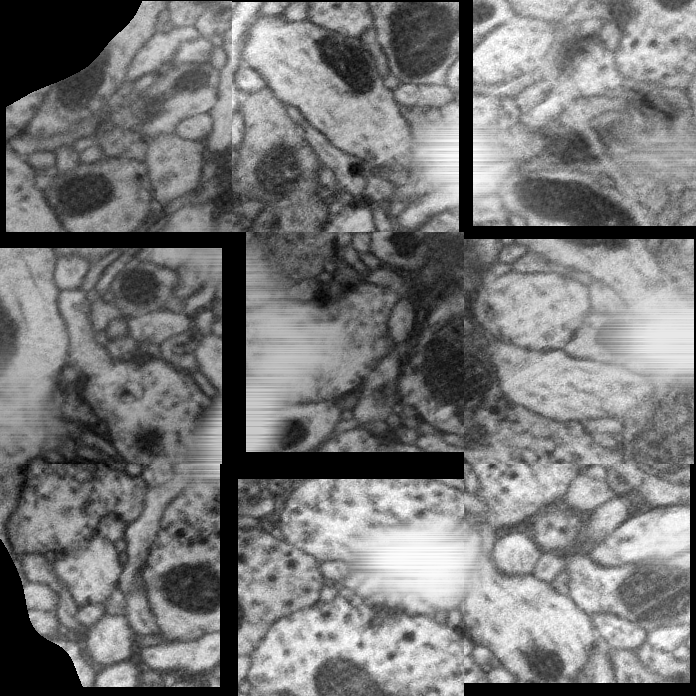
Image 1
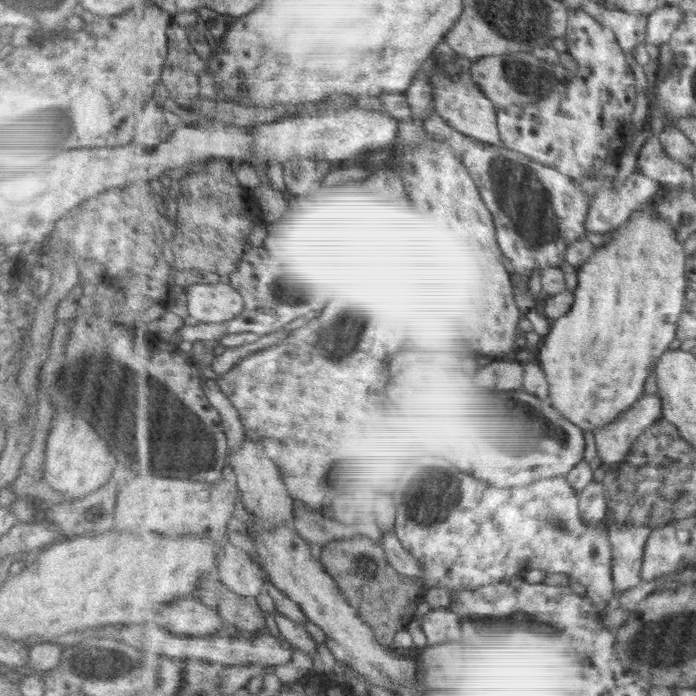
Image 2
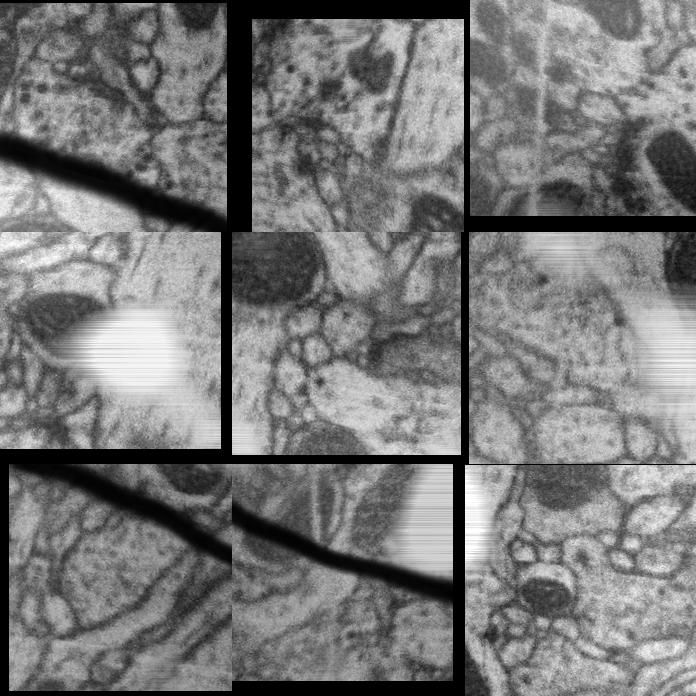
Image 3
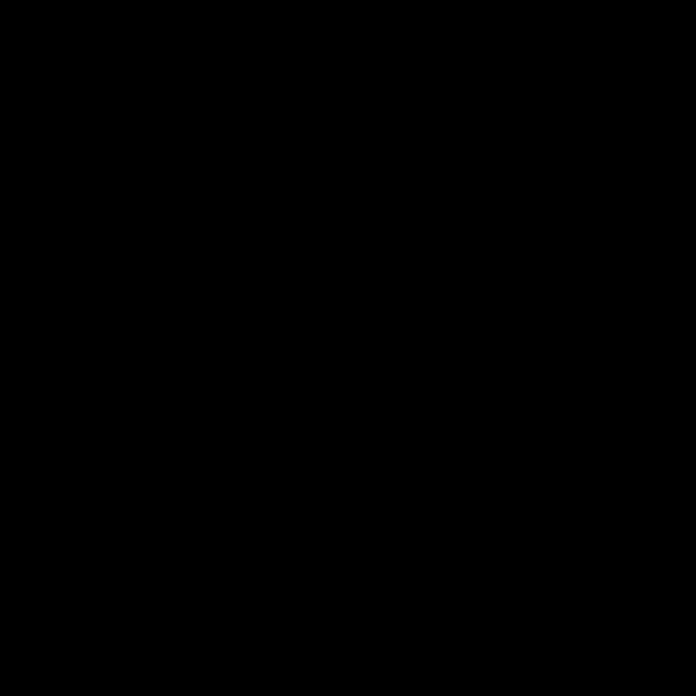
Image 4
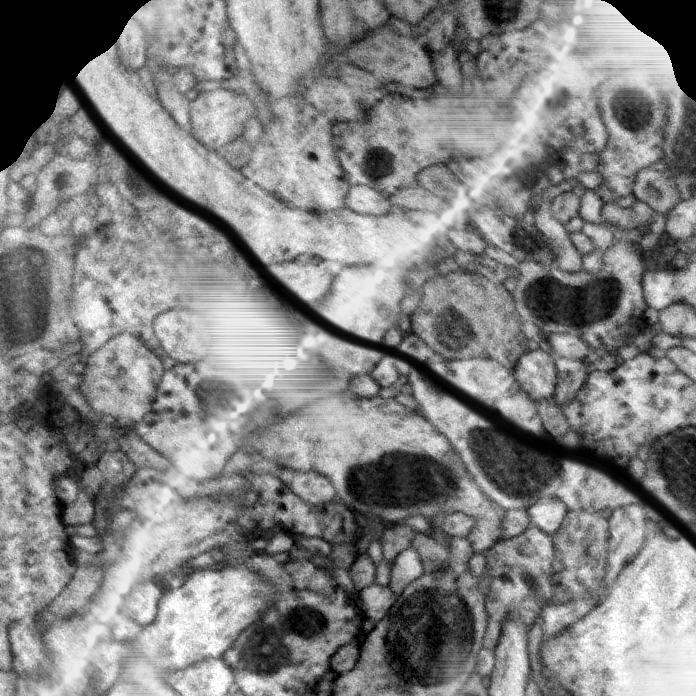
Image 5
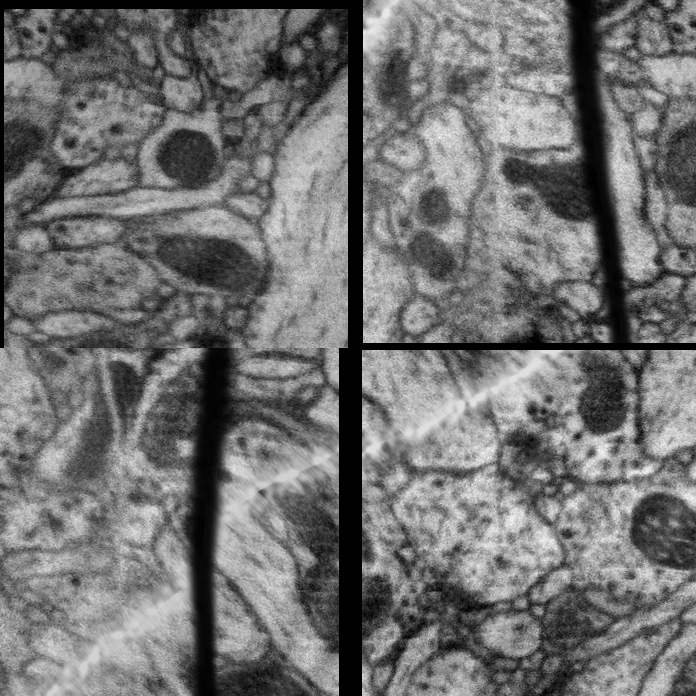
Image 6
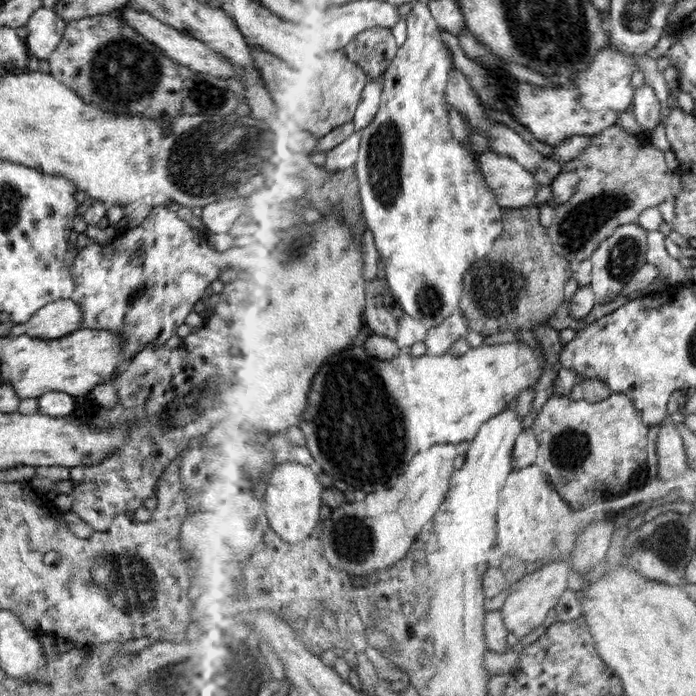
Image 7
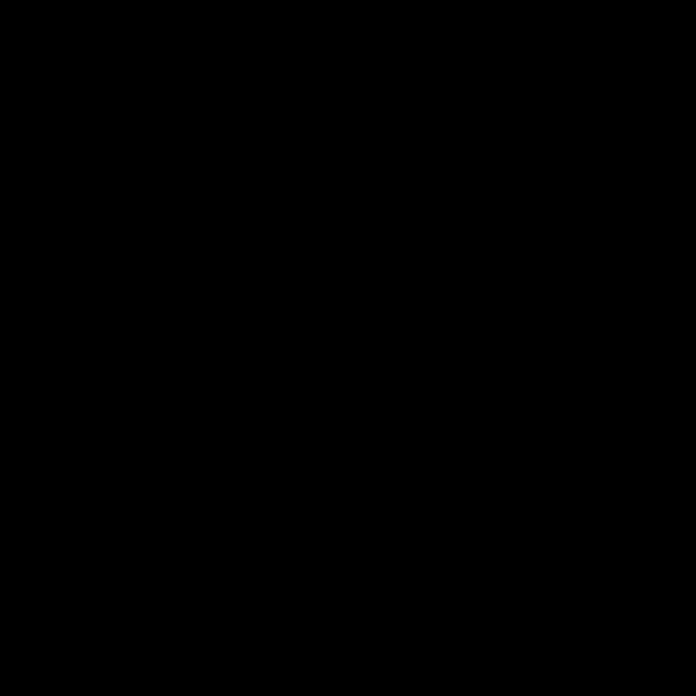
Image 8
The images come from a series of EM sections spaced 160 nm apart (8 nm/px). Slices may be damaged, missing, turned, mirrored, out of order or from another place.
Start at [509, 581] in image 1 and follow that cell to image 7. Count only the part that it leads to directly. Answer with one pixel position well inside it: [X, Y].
[80, 359]

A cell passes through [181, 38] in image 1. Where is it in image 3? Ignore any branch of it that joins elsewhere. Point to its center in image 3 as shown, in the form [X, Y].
[650, 652]

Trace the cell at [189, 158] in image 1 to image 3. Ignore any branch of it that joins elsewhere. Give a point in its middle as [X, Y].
[652, 562]

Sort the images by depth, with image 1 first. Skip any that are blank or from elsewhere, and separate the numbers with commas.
1, 6, 3, 7, 5, 2

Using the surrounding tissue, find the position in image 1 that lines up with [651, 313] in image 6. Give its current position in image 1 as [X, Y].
[249, 17]

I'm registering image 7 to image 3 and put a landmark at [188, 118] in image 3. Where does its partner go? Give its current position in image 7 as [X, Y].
[89, 346]

